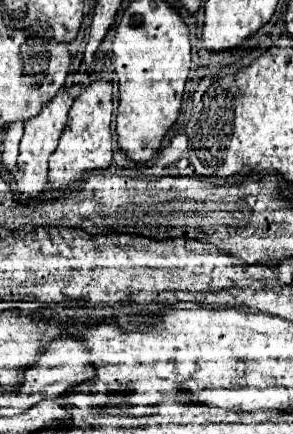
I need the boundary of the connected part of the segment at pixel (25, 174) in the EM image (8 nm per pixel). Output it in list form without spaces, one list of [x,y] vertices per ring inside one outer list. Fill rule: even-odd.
[[[62,87],[44,107],[38,115],[30,117],[24,121],[24,137],[20,141],[20,155],[18,155],[18,169],[16,169],[16,183],[18,191],[22,193],[22,199],[32,199],[38,197],[42,191],[46,191],[46,181],[48,181],[48,157],[56,149],[60,131],[64,129],[68,107],[72,105],[72,97],[66,87]]]

